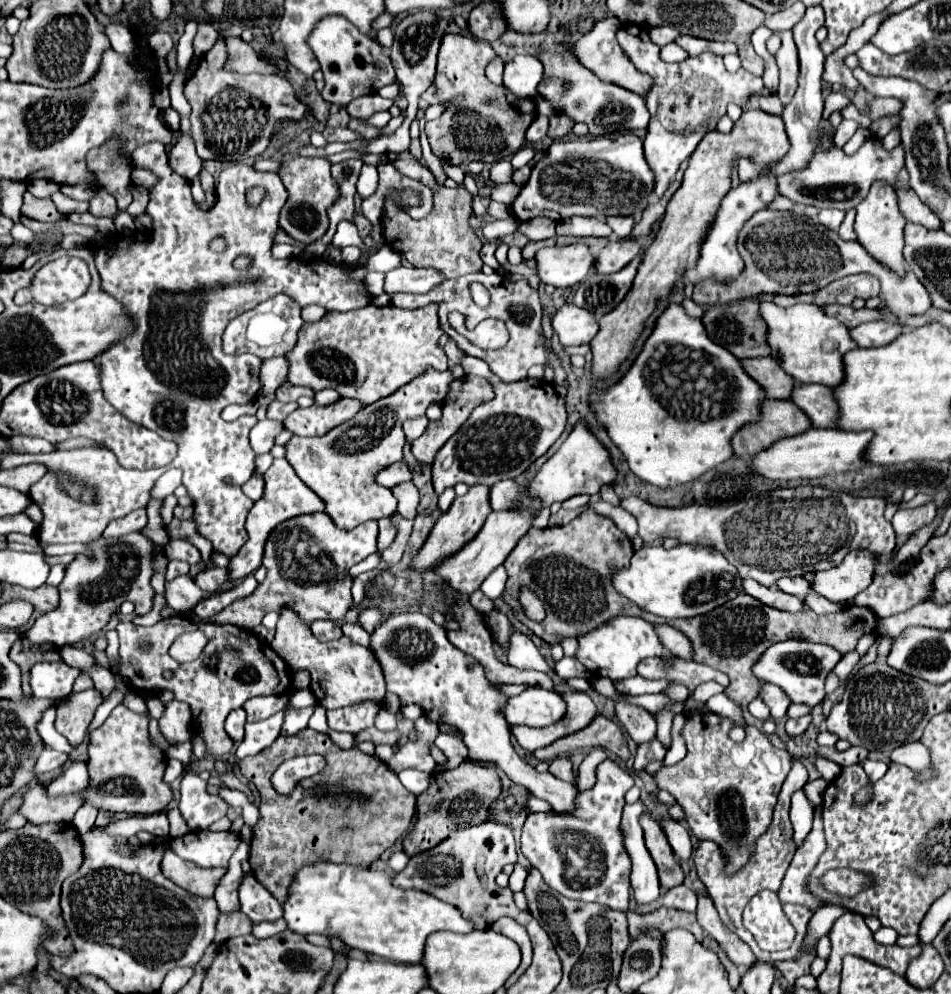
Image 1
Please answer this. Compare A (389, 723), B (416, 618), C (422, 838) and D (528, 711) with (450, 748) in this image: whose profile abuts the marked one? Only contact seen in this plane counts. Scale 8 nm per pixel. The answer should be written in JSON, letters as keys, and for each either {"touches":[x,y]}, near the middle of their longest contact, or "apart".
{"A":"apart","B":{"touches":[466,748]},"C":{"touches":[450,769]},"D":"apart"}

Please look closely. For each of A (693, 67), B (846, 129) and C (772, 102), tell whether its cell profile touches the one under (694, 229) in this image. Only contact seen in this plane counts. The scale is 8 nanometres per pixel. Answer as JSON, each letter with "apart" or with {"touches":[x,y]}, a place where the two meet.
{"A":{"touches":[699,142]},"B":"apart","C":{"touches":[769,113]}}

